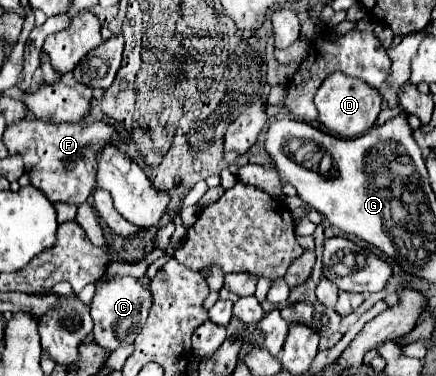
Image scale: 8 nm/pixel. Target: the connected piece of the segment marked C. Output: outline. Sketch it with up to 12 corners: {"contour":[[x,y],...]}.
{"contour":[[101,277],[91,301],[95,343],[133,343],[153,303],[149,285]]}

